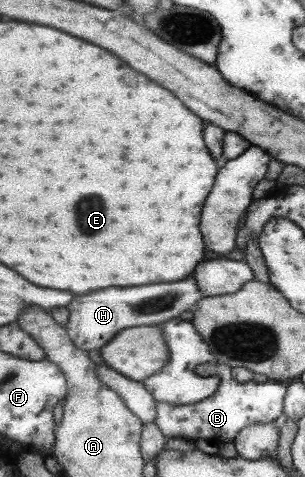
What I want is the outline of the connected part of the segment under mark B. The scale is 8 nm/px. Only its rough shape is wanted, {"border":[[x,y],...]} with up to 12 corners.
{"border":[[204,363],[219,389],[192,405],[157,403],[169,438],[233,441],[283,415],[282,382],[240,383],[228,364]]}

